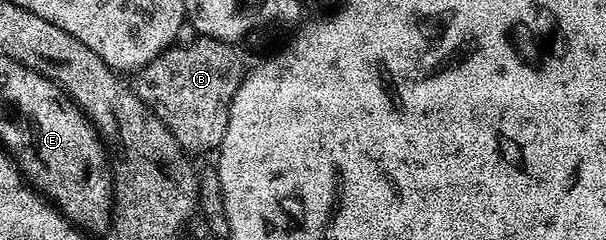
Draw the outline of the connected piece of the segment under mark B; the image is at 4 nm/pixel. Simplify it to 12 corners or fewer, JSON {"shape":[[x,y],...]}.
{"shape":[[199,36],[134,75],[188,155],[218,151],[245,77]]}

